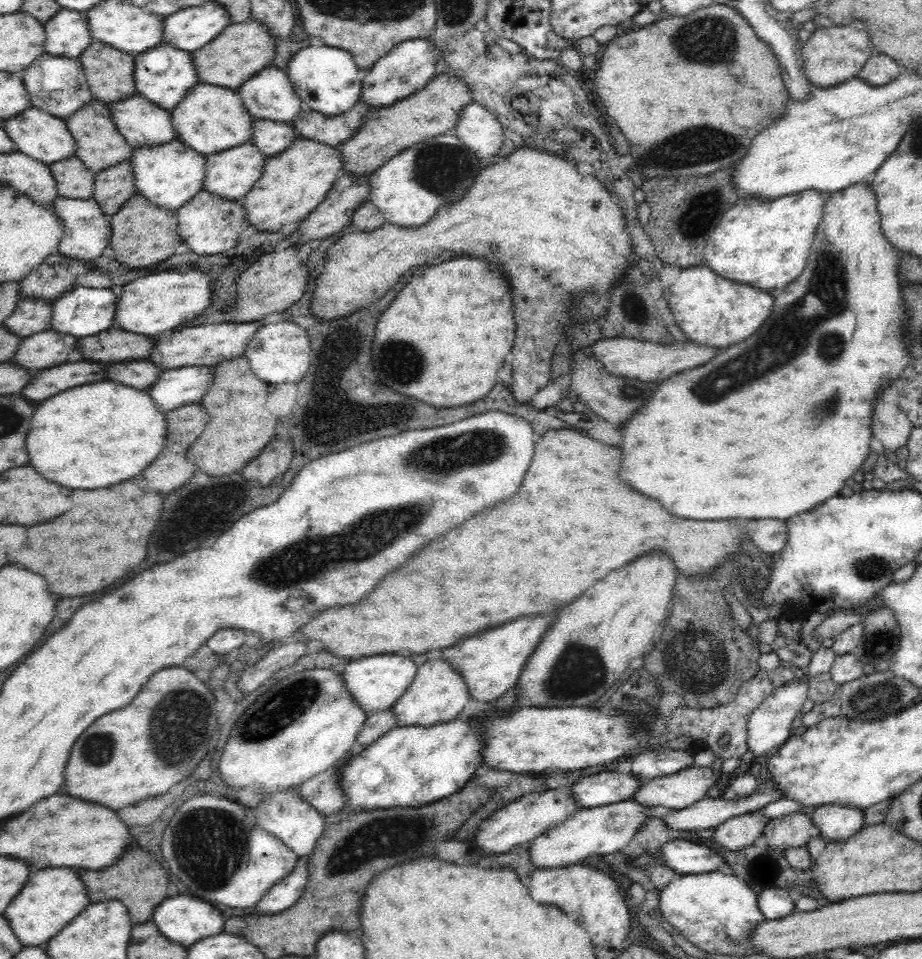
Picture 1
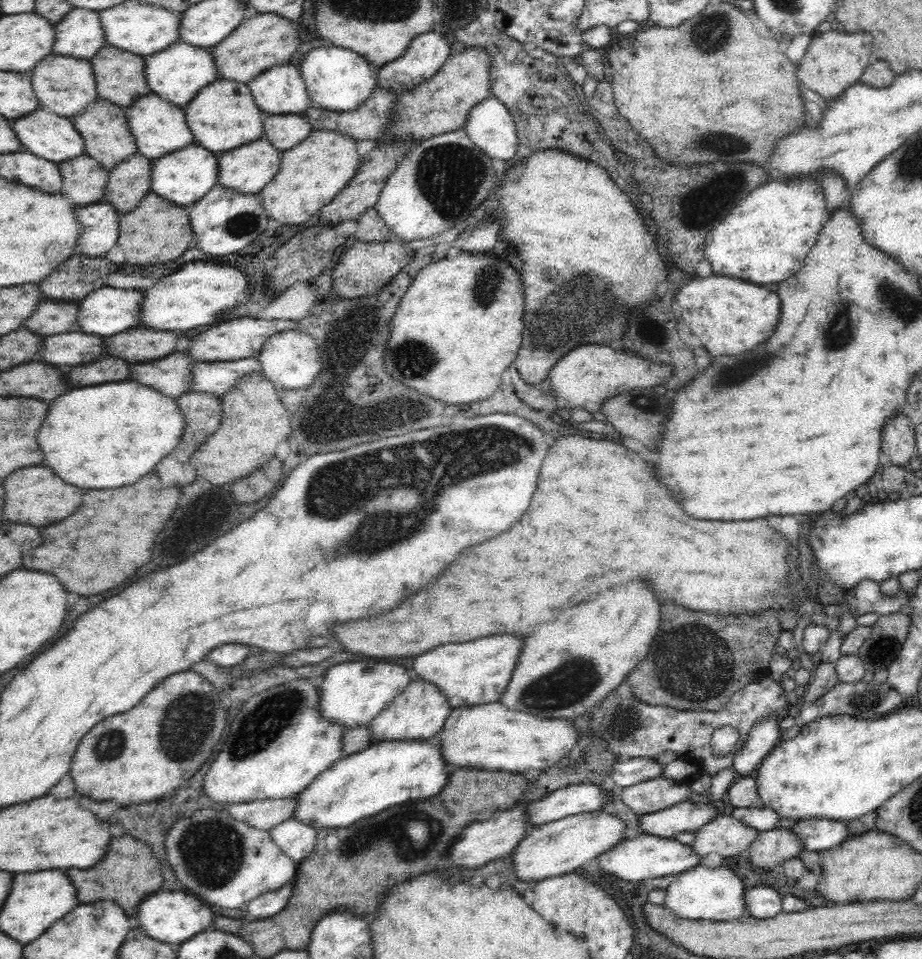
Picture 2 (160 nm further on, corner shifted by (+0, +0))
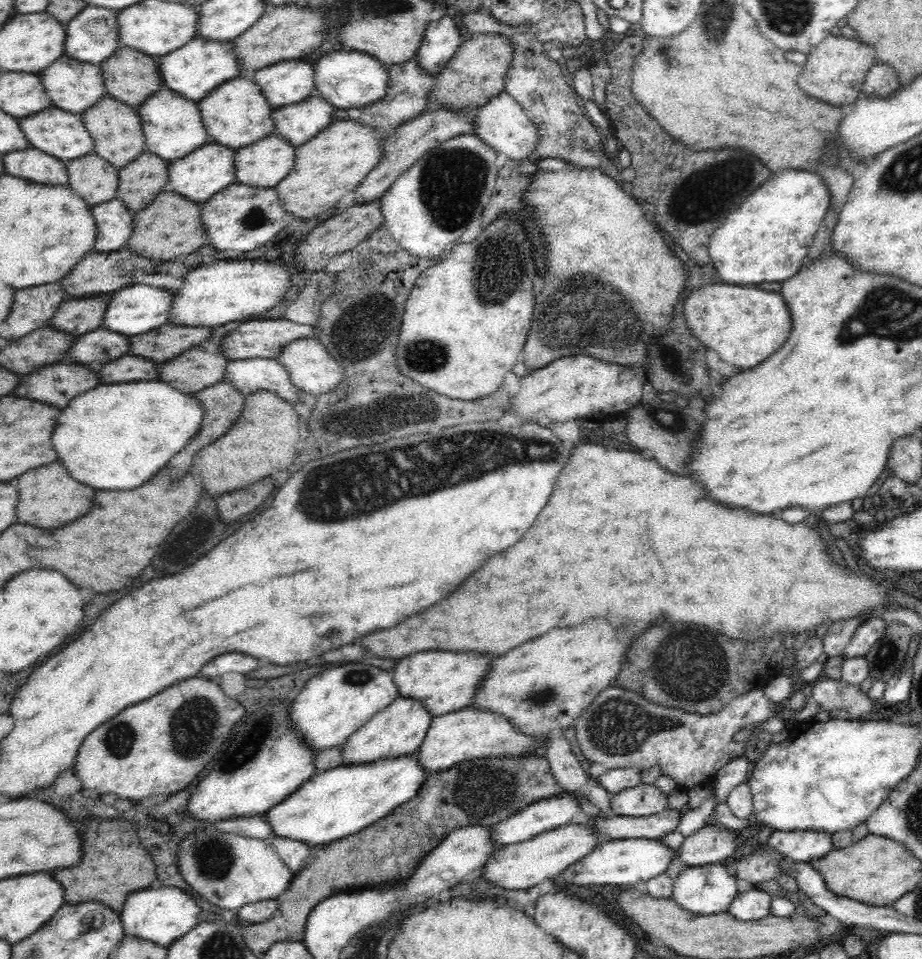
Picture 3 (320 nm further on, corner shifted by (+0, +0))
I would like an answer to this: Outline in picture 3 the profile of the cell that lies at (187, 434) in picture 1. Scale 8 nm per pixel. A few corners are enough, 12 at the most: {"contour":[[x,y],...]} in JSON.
{"contour":[[225,380],[195,393],[204,426],[168,462],[180,478],[192,456],[232,430],[245,394]]}

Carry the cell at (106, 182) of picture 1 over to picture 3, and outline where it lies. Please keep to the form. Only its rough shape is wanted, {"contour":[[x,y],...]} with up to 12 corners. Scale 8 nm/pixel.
{"contour":[[148,150],[119,169],[117,199],[144,210],[166,189],[169,162]]}

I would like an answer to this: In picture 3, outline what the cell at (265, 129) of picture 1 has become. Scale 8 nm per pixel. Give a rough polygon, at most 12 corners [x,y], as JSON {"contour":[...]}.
{"contour":[[317,93],[275,108],[278,131],[299,147],[334,122]]}

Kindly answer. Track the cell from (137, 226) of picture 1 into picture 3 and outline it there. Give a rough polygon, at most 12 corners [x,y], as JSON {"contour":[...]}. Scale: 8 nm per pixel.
{"contour":[[163,190],[127,247],[156,262],[204,246],[202,203]]}

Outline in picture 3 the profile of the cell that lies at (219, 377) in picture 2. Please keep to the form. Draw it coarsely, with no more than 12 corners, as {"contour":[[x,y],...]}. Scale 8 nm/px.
{"contour":[[277,359],[230,361],[225,381],[292,406],[300,390]]}

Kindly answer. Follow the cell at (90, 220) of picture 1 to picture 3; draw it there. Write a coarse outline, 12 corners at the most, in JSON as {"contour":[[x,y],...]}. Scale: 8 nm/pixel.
{"contour":[[117,198],[93,206],[93,251],[126,247],[135,213]]}

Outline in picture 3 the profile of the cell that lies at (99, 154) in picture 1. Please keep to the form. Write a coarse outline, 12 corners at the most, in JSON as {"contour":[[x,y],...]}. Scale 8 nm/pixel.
{"contour":[[112,96],[82,114],[96,154],[121,169],[147,150],[136,106]]}

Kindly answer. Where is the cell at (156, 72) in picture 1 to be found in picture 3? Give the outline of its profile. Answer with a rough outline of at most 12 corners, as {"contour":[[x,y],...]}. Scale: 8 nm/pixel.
{"contour":[[200,36],[158,58],[170,90],[198,102],[242,74],[233,41]]}

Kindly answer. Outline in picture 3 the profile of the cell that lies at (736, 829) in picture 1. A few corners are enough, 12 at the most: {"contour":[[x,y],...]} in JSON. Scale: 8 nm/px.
{"contour":[[704,825],[684,837],[686,868],[727,863],[738,839]]}

